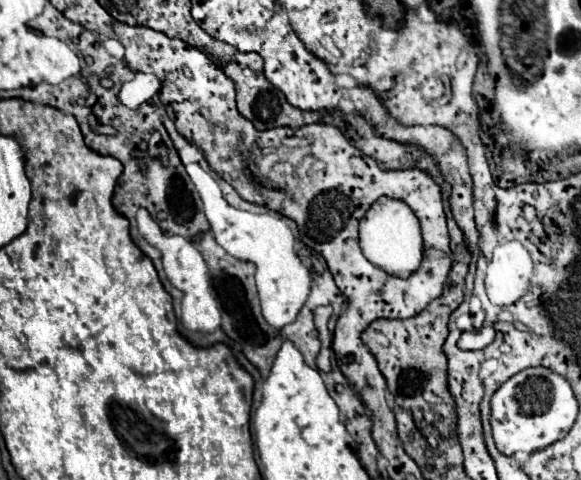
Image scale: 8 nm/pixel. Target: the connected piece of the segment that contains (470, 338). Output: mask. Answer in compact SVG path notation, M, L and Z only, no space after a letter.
M482 326L474 332L462 332L458 340L460 350L482 350L494 340L494 328L492 326Z

